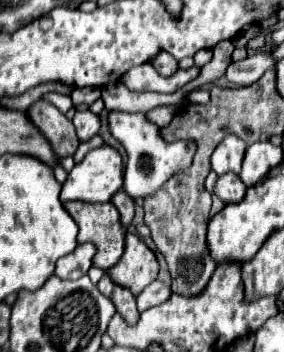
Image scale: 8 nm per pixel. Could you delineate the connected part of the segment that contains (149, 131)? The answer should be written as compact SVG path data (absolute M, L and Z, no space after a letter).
M110 111L108 129L124 145L124 149L128 153L124 191L132 199L138 199L138 197L144 197L144 195L156 191L164 181L168 181L172 177L172 173L180 171L182 167L188 167L192 161L194 145L190 145L190 143L164 143L160 139L160 129L154 123L150 123L144 113Z

